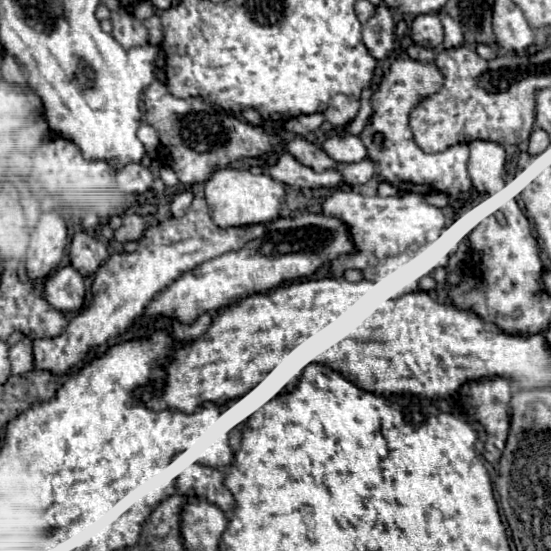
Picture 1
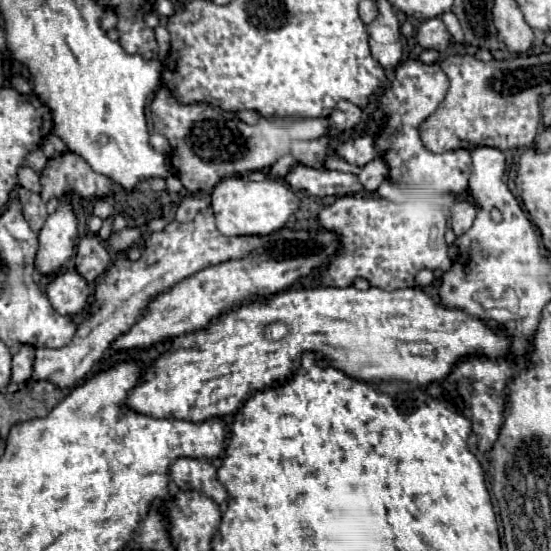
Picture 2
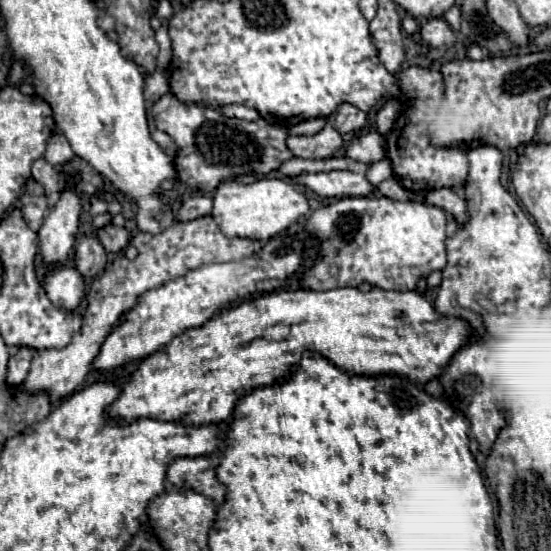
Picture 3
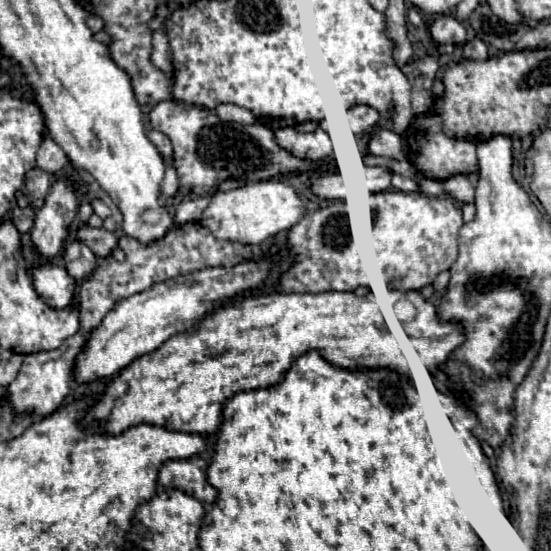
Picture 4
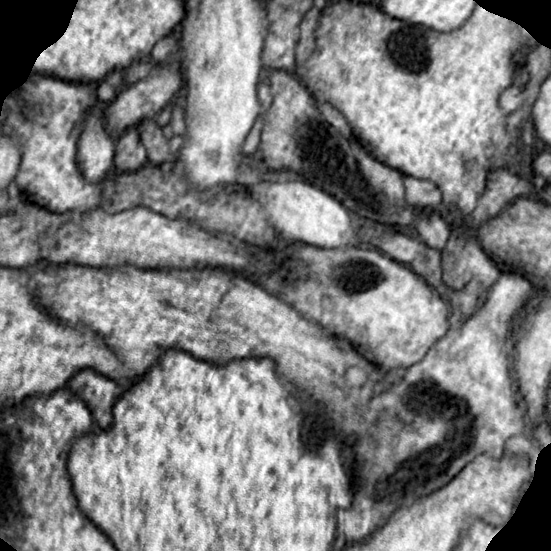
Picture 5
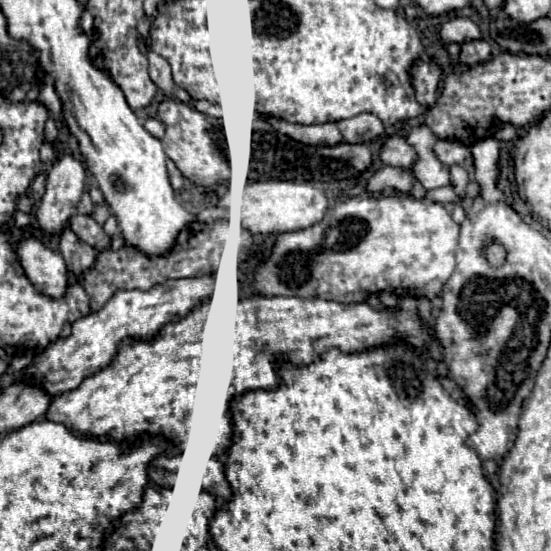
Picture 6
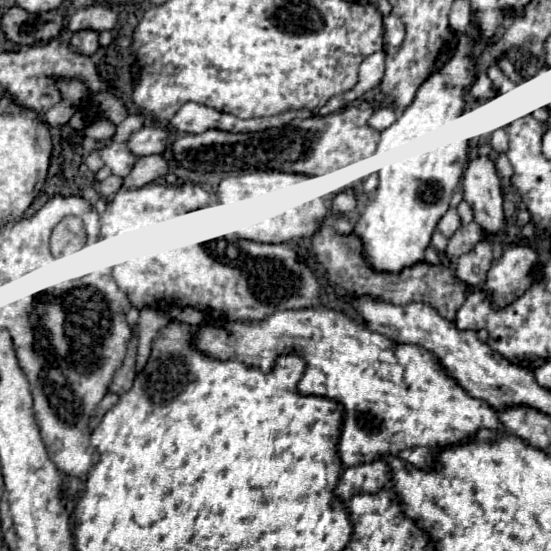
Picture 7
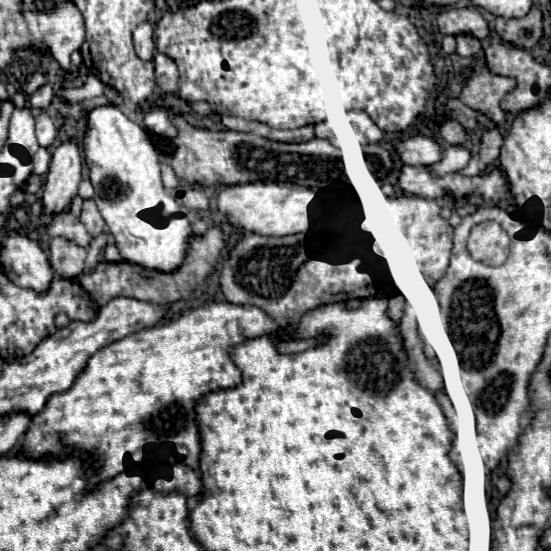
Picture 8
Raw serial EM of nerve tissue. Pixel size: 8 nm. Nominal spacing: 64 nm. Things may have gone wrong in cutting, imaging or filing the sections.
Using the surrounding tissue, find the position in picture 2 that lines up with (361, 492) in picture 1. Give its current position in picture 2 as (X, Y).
(355, 484)

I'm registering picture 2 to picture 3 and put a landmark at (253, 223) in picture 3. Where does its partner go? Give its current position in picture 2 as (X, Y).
(253, 223)

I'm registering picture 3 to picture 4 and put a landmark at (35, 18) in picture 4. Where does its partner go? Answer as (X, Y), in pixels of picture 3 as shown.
(45, 14)

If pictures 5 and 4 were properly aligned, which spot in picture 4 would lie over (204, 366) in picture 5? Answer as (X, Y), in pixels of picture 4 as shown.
(261, 393)

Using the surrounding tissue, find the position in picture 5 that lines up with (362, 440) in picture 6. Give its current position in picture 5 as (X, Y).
(244, 451)

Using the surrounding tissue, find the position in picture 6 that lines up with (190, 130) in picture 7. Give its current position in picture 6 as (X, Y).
(364, 142)

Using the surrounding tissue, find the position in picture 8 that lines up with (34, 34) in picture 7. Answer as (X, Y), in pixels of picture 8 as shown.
(518, 40)

